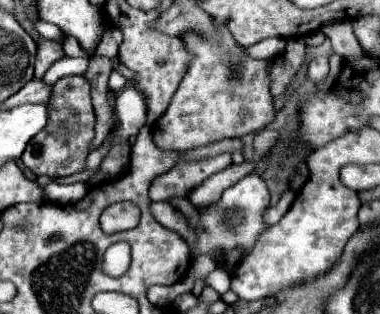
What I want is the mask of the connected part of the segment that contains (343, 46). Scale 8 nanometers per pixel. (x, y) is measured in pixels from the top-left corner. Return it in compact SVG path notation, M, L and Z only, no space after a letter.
M342 20L342 22L334 22L334 24L326 24L326 28L322 28L322 32L332 40L332 48L340 58L358 60L364 56L364 50L356 40L350 22Z

